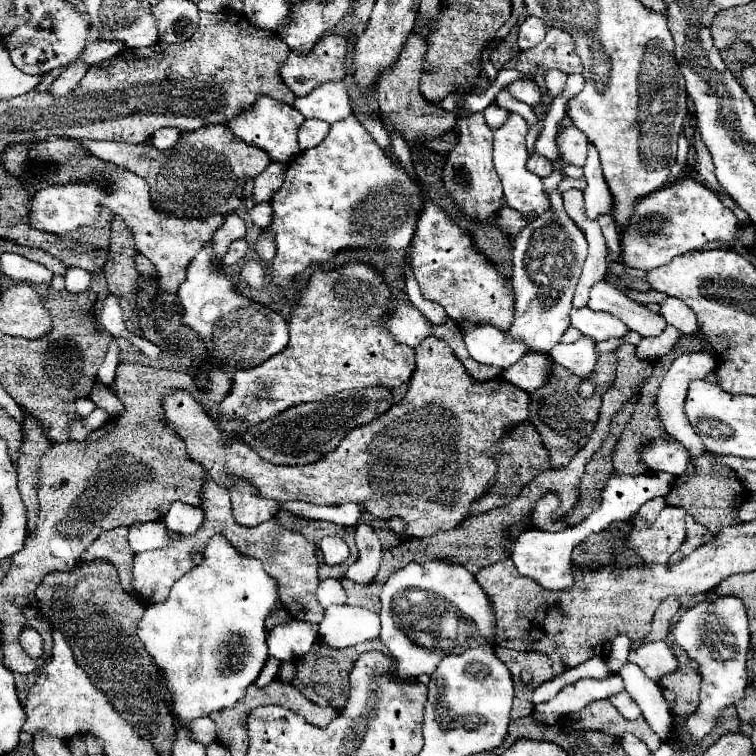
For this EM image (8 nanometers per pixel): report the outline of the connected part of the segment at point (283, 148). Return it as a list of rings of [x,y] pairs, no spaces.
[[[261,95],[253,105],[251,109],[247,111],[241,111],[241,115],[233,117],[231,121],[227,121],[227,127],[243,141],[247,141],[249,145],[257,145],[261,147],[263,151],[267,151],[271,155],[273,161],[291,161],[295,159],[295,155],[301,153],[299,149],[299,143],[297,143],[297,129],[299,125],[305,121],[305,117],[291,105],[287,103],[281,103],[281,101],[275,101],[267,95]]]

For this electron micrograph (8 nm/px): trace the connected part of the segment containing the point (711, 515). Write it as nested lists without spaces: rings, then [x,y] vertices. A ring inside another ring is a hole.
[[[705,455],[705,459],[699,457],[699,467],[697,467],[697,459],[691,459],[683,477],[675,477],[673,487],[667,493],[665,501],[667,501],[667,505],[679,505],[679,507],[687,509],[695,517],[697,523],[701,523],[703,527],[707,527],[715,535],[725,525],[739,523],[737,513],[745,501],[745,495],[747,493],[745,493],[743,483],[739,481],[739,477],[731,469],[723,467],[721,463],[715,463],[713,459],[709,459]]]

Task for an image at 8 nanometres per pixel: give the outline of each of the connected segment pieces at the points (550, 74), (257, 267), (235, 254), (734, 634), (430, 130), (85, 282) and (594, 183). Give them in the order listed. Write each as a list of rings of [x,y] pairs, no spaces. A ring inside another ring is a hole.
[[[547,71],[544,75],[544,81],[548,97],[553,100],[563,91],[563,85],[567,81],[567,75],[563,75],[561,71]]]
[[[247,261],[247,263],[243,265],[241,279],[243,279],[249,287],[261,289],[261,287],[265,287],[265,283],[267,283],[267,273],[265,273],[265,267],[263,267],[259,261]]]
[[[235,239],[235,241],[229,245],[229,251],[227,251],[225,259],[223,259],[223,261],[225,261],[225,265],[233,265],[233,263],[241,261],[241,259],[245,257],[247,249],[249,249],[249,245],[247,245],[247,241],[245,241],[245,239]]]
[[[707,593],[711,595],[713,601],[705,601],[705,603],[697,603],[695,607],[687,609],[683,613],[683,617],[679,619],[679,623],[673,627],[673,637],[675,643],[681,645],[683,649],[689,651],[689,655],[699,663],[699,673],[701,673],[701,703],[699,709],[687,719],[687,729],[693,741],[701,741],[715,725],[717,715],[729,707],[735,705],[737,701],[743,699],[745,689],[747,689],[747,651],[749,651],[749,629],[747,629],[747,613],[745,607],[741,603],[741,599],[735,597],[727,597],[727,599],[717,599],[715,593]]]
[[[411,31],[411,35],[407,37],[407,41],[403,45],[403,51],[399,53],[397,61],[393,63],[393,67],[389,71],[383,71],[379,75],[379,83],[377,83],[379,115],[383,119],[385,129],[389,133],[399,131],[409,145],[421,143],[425,137],[439,137],[441,133],[447,133],[455,125],[455,115],[453,113],[447,113],[443,109],[439,109],[439,115],[431,113],[429,109],[437,109],[437,107],[427,103],[423,99],[423,95],[419,93],[419,77],[423,73],[421,71],[421,61],[423,61],[425,51],[427,51],[425,39],[419,37],[419,33]]]
[[[69,267],[67,275],[65,275],[65,289],[69,293],[81,293],[89,289],[89,279],[91,275],[85,269],[79,267]]]
[[[589,145],[589,157],[587,157],[583,171],[585,171],[585,179],[587,179],[587,187],[583,191],[587,217],[597,219],[601,213],[611,211],[613,197],[611,197],[611,191],[603,179],[599,155],[593,145]]]

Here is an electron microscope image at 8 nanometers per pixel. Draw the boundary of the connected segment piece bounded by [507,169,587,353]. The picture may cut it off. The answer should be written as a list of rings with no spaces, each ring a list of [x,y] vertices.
[[[555,169],[549,177],[543,179],[543,189],[549,195],[551,211],[541,215],[523,227],[515,237],[513,247],[513,289],[515,289],[515,321],[509,327],[511,337],[527,341],[527,345],[545,353],[551,351],[559,341],[565,329],[569,327],[569,311],[573,301],[573,291],[581,275],[581,267],[587,257],[587,241],[579,231],[575,221],[565,213],[561,193],[557,185],[563,181],[563,173]]]

